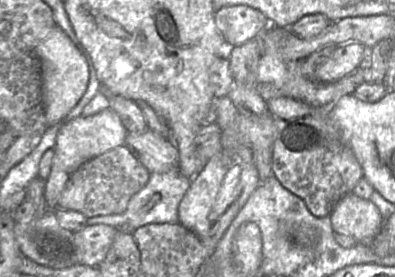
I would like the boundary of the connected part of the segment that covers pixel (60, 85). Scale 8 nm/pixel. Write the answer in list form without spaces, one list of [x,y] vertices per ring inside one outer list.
[[[58,26],[39,42],[36,54],[41,67],[46,121],[48,126],[52,126],[62,121],[85,93],[89,79],[88,65],[83,53]]]

